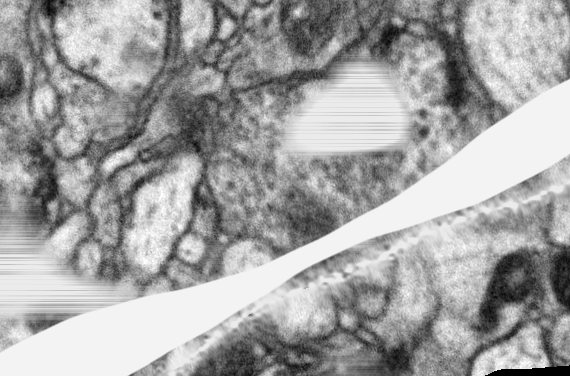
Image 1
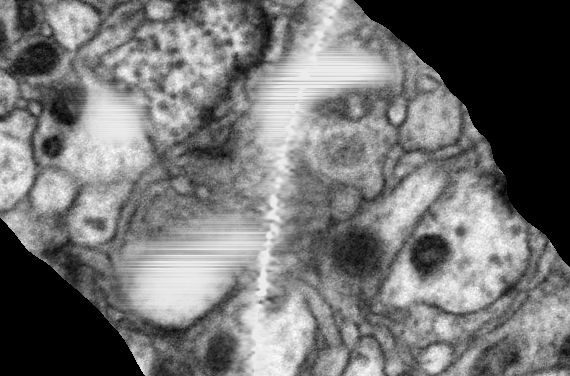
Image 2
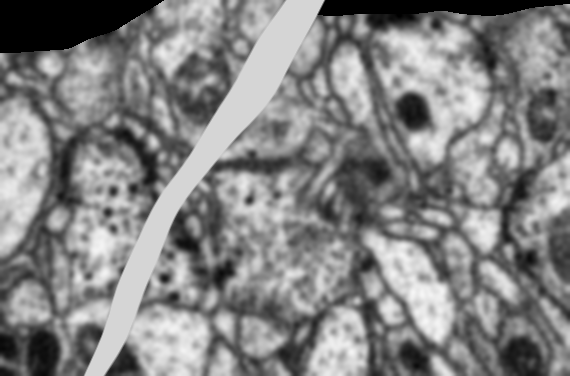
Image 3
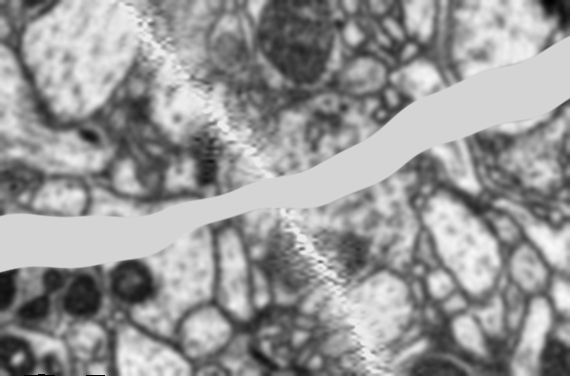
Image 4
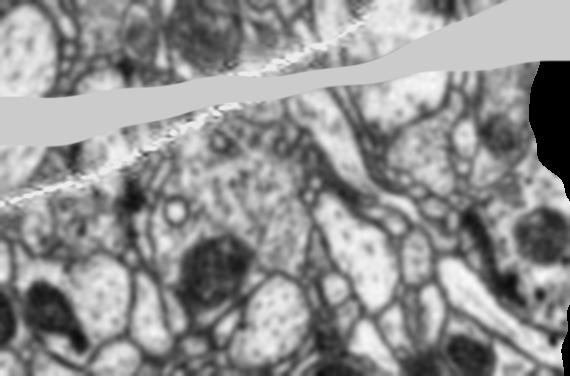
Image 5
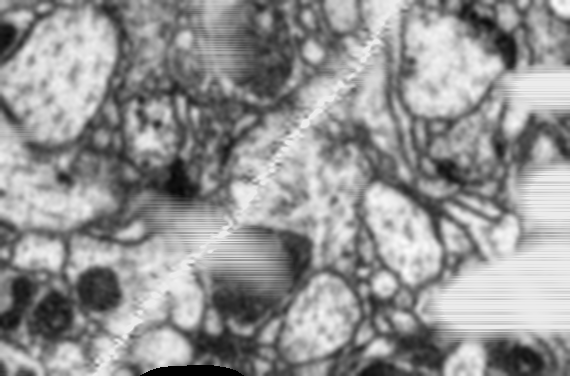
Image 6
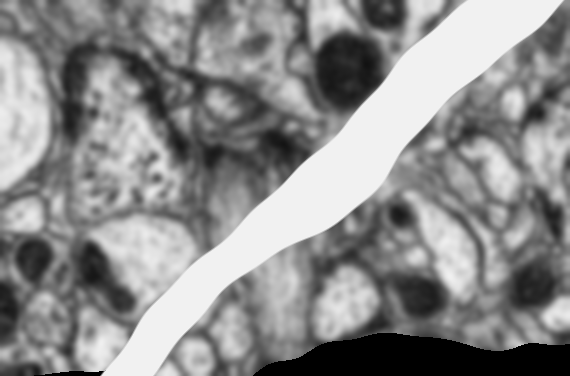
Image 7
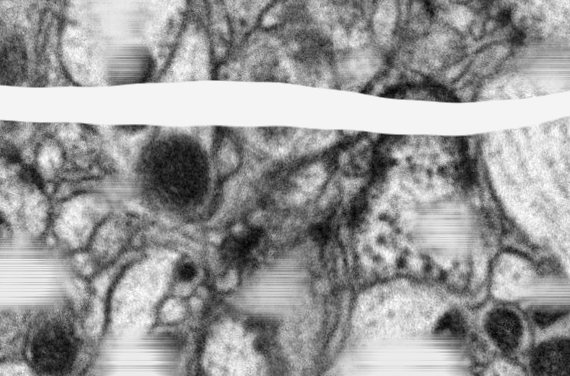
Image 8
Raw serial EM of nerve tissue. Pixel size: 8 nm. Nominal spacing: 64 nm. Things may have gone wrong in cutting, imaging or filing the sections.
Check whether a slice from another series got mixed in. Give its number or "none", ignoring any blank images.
none

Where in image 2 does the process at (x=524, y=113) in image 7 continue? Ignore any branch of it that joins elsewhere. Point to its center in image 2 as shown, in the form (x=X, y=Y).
(x=436, y=356)

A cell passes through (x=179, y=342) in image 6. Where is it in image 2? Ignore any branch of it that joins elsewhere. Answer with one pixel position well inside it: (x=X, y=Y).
(x=52, y=191)

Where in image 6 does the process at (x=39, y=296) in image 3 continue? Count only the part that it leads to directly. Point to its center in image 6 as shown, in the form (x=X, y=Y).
(x=46, y=252)

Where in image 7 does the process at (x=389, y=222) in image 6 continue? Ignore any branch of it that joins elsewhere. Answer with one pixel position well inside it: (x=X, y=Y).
(x=455, y=254)

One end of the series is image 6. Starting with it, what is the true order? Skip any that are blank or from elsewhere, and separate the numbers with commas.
6, 4, 5, 1, 3, 2, 8, 7

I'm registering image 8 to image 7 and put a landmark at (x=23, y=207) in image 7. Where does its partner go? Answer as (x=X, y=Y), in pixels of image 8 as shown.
(x=512, y=268)

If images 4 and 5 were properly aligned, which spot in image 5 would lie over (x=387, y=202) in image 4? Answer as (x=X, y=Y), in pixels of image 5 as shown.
(x=276, y=196)

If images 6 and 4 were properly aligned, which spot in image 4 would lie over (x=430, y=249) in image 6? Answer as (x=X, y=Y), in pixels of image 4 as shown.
(x=488, y=246)

